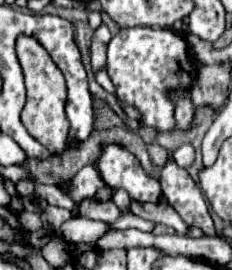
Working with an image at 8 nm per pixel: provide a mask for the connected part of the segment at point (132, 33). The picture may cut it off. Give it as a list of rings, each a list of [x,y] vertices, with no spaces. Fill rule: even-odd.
[[[152,27],[120,29],[120,33],[116,33],[108,43],[106,71],[116,87],[118,101],[136,107],[144,127],[154,127],[160,131],[174,129],[174,105],[168,103],[168,91],[190,89],[196,79],[196,67],[190,55],[186,59],[186,41],[172,29]]]

